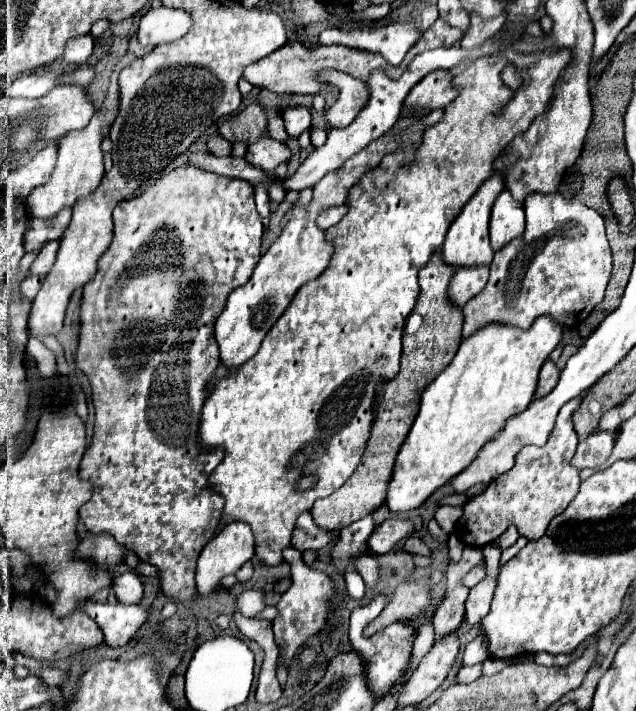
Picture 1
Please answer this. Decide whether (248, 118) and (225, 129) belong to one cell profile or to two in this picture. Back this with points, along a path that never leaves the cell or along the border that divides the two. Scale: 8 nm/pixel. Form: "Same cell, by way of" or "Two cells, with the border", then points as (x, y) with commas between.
Same cell, by way of (230, 123)

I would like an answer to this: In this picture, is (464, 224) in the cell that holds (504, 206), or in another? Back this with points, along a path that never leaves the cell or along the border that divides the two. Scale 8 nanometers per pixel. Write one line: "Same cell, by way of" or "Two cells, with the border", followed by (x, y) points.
Two cells, with the border (495, 251), (492, 248), (490, 242), (489, 221), (491, 218), (491, 211), (494, 202), (496, 201), (496, 198), (498, 198), (498, 196), (505, 189)

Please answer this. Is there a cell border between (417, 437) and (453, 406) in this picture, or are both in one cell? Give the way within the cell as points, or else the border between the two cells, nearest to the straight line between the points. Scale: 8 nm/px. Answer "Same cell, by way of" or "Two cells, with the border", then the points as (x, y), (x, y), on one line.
Same cell, by way of (446, 438)

